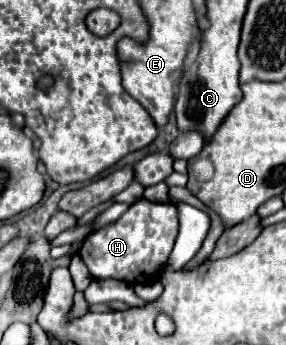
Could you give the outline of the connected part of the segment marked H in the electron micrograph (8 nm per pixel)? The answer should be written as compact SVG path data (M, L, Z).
M150 200L134 202L118 222L86 236L80 258L94 278L112 278L126 284L148 282L164 270L178 236L178 210L174 204L158 204Z

